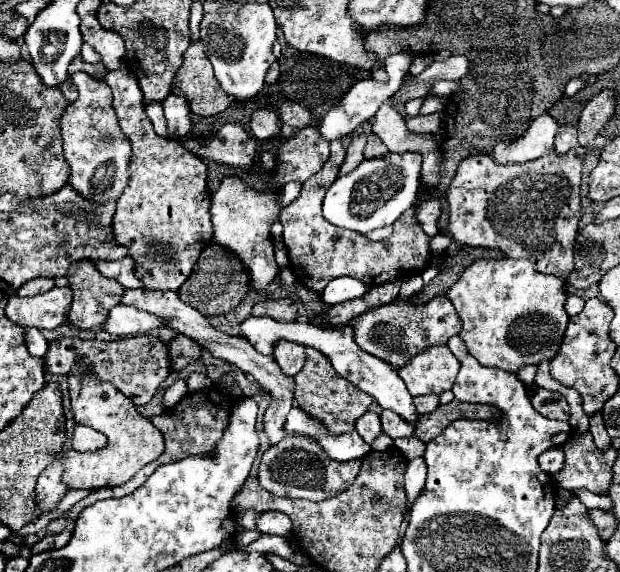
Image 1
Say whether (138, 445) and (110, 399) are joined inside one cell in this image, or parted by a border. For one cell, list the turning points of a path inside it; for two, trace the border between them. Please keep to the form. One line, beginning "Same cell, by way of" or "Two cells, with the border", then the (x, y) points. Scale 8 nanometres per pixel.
Same cell, by way of (102, 419)

